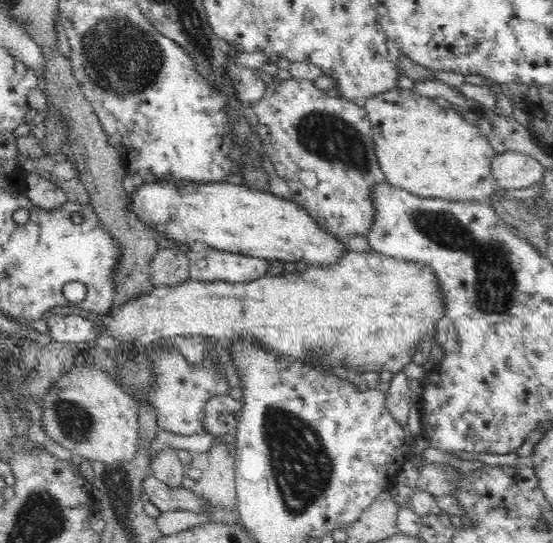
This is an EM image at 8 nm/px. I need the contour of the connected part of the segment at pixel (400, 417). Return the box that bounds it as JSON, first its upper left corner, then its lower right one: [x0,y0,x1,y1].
[386,370,411,427]

